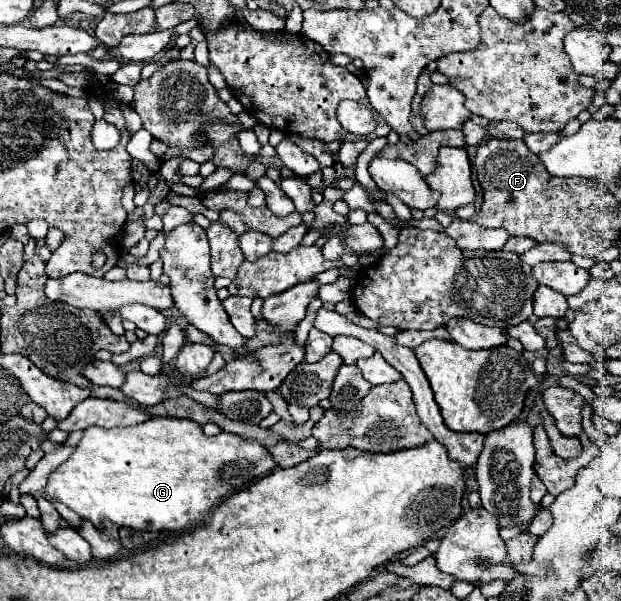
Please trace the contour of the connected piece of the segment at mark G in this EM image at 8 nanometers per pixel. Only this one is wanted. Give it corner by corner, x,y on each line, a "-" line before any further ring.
153,417
145,423
133,427
87,427
83,439
75,447
75,453
51,473
45,493
57,501
71,507
79,517
89,519
97,527
103,519
119,527
131,527
139,531
183,531
191,529
209,515
219,503
229,495
245,489
249,483
255,483
277,463
271,453
253,439
243,439
233,433
219,433
207,437
203,427
189,419
171,419
171,417

